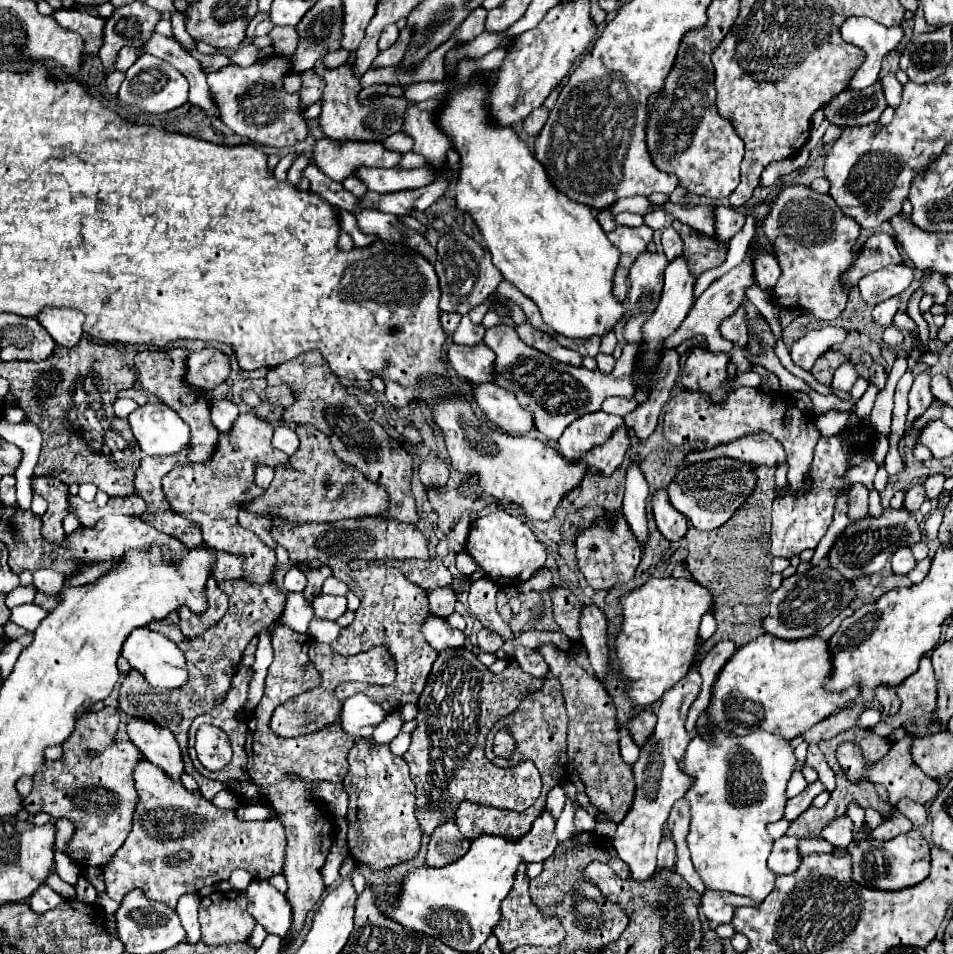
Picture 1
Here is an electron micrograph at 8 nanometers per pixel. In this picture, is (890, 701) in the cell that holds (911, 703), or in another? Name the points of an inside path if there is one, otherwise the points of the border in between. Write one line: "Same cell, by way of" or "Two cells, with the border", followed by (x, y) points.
Two cells, with the border (882, 721), (885, 721), (890, 716), (896, 714), (896, 712), (900, 710), (900, 706), (902, 706), (902, 701), (898, 696), (897, 688)

